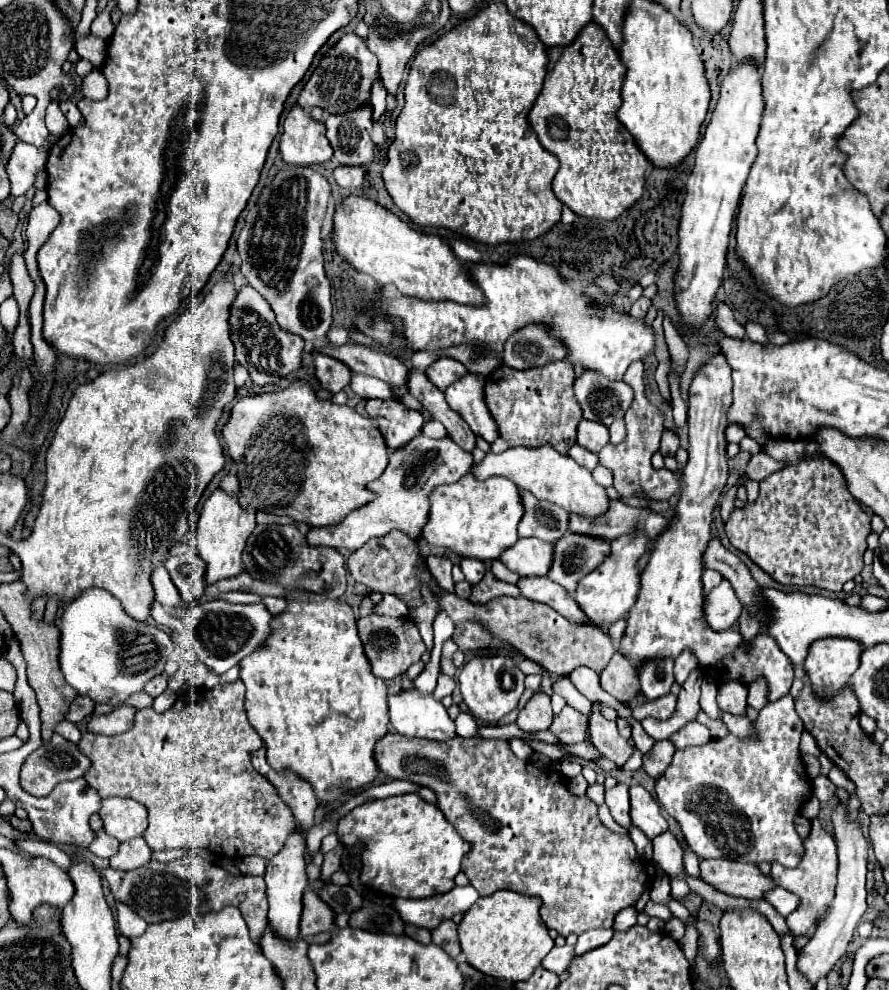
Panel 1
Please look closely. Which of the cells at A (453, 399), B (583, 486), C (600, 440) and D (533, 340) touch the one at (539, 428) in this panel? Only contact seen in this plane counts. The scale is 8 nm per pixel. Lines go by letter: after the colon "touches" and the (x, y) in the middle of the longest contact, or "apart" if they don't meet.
A: touches (488, 409)
B: touches (540, 445)
C: touches (576, 429)
D: touches (532, 367)

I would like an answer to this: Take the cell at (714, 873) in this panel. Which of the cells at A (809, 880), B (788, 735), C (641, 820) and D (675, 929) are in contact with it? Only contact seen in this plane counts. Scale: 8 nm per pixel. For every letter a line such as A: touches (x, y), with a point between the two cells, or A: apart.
A: touches (773, 880)
B: touches (730, 859)
C: apart
D: apart

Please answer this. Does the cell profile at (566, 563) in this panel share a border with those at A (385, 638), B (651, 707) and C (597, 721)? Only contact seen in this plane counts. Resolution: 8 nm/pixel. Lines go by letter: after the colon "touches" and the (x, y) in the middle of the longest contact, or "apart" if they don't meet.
A: apart
B: apart
C: apart

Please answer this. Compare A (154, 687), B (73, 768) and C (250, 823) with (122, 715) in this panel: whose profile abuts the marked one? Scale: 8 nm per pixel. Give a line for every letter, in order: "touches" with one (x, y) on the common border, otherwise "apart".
A: apart
B: apart
C: touches (115, 734)

